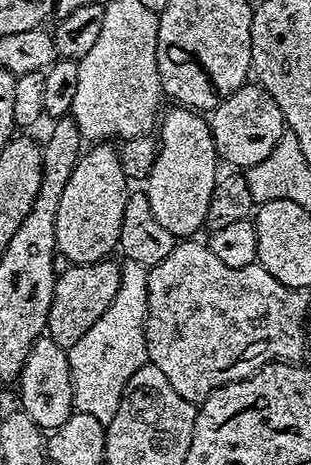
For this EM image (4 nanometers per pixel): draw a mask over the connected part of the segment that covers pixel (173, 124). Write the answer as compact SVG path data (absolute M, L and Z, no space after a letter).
M174 105L159 118L159 149L157 160L147 179L147 193L155 220L173 234L174 239L185 240L205 226L208 206L219 181L219 155L213 143L208 121L198 111Z

